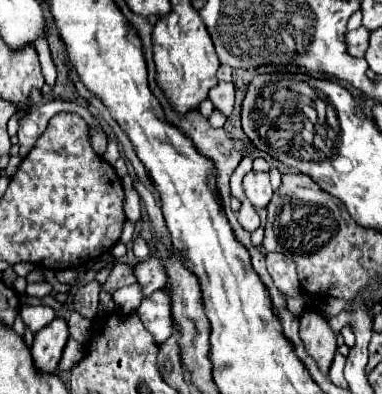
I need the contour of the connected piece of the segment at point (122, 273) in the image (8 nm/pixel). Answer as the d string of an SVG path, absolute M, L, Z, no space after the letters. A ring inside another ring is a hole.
M115 264L111 268L111 274L107 278L105 284L101 284L101 292L107 292L109 296L113 296L115 290L119 290L121 286L129 286L135 284L135 276L133 276L133 268L127 264Z

